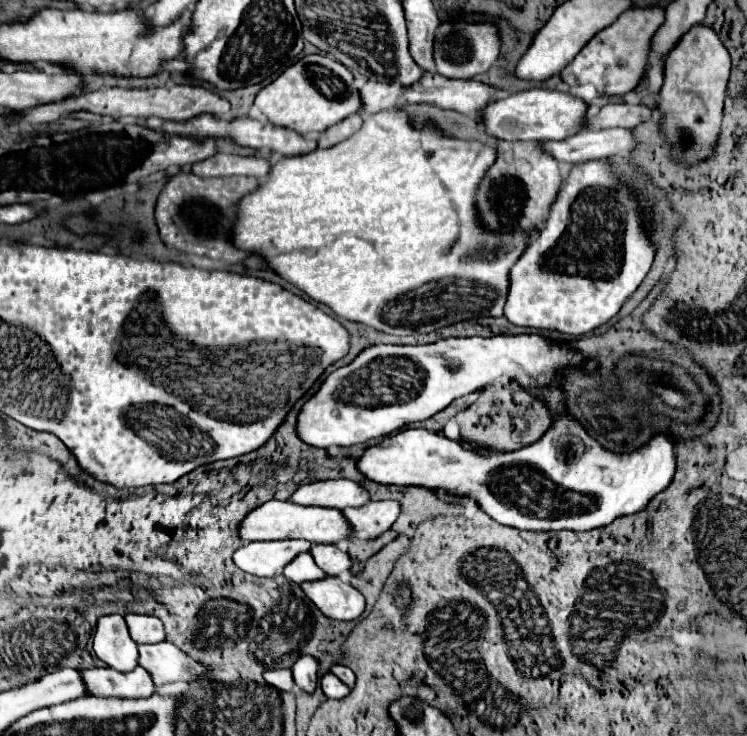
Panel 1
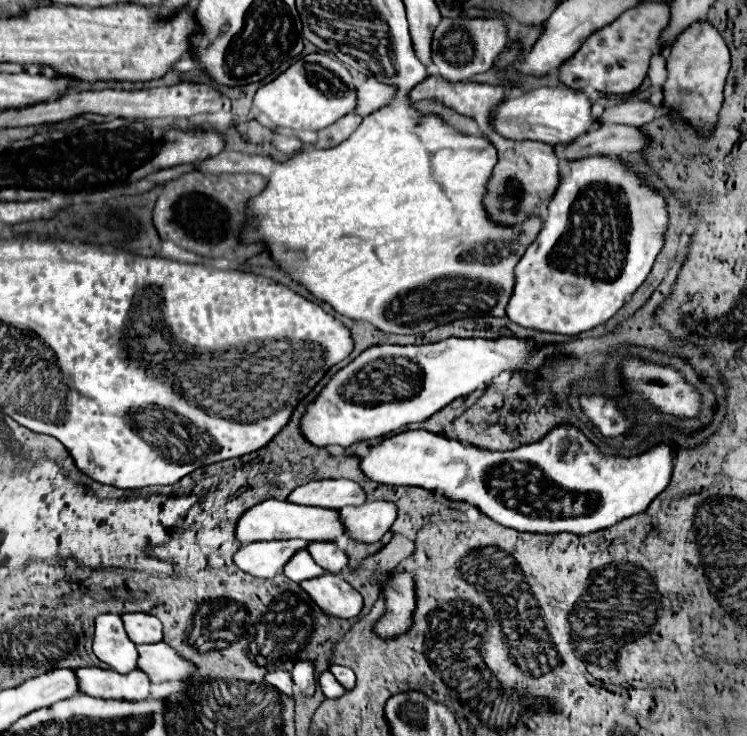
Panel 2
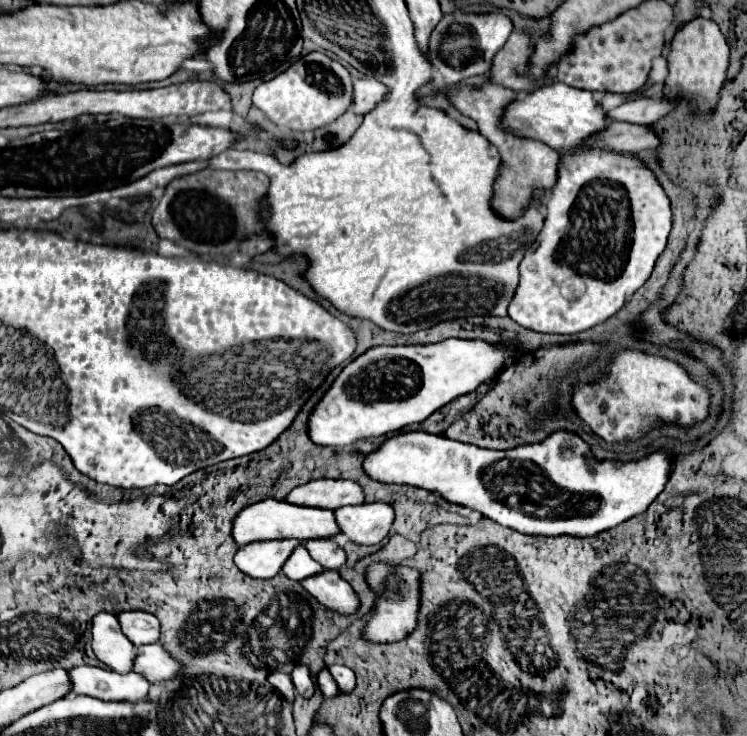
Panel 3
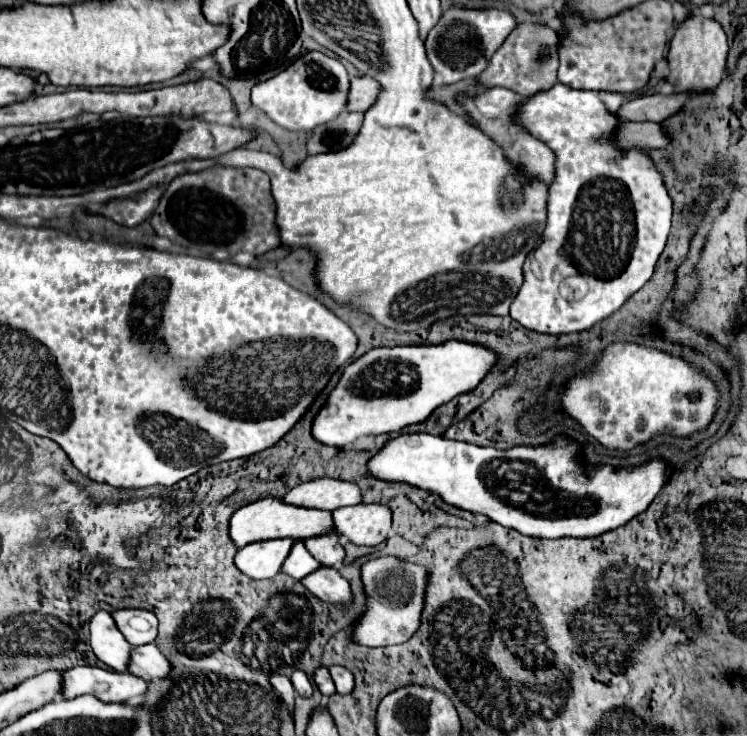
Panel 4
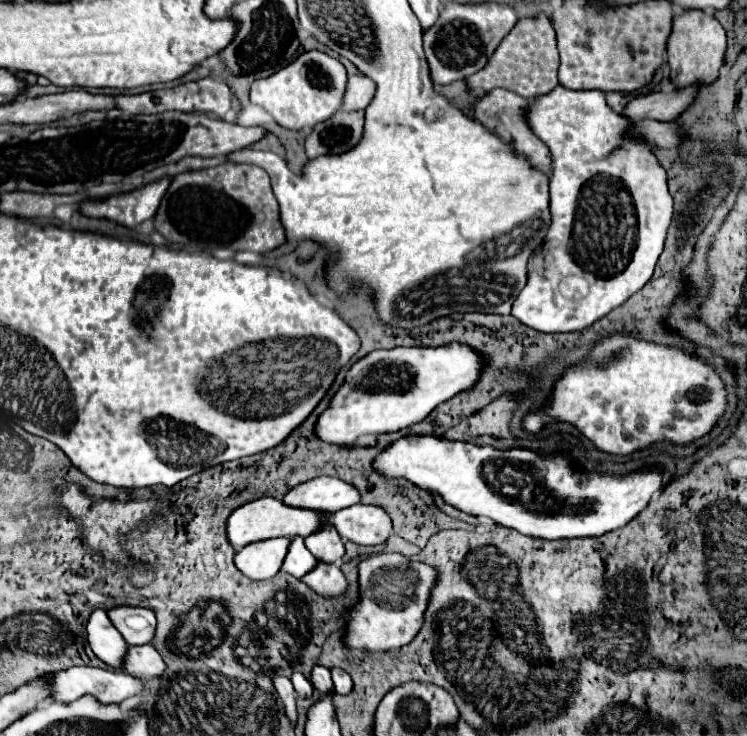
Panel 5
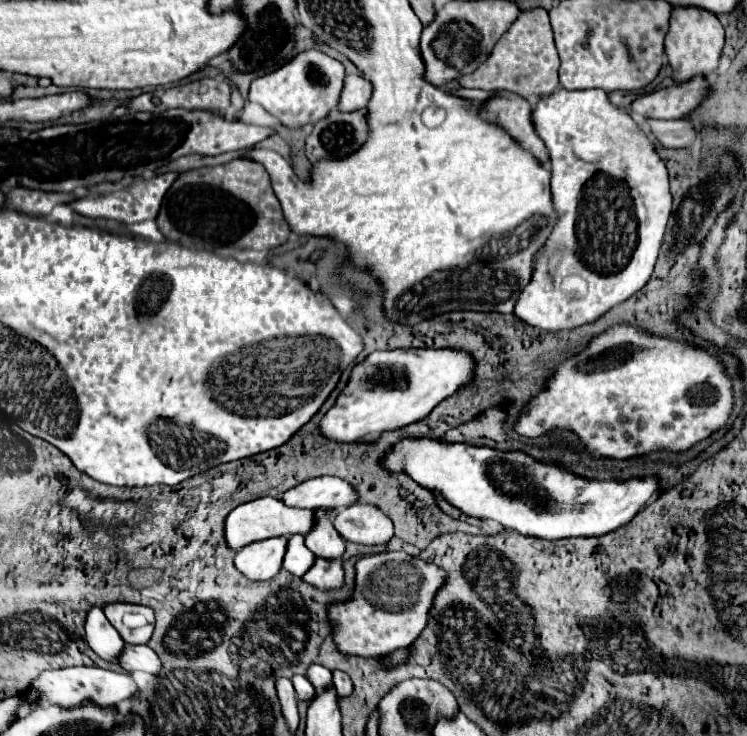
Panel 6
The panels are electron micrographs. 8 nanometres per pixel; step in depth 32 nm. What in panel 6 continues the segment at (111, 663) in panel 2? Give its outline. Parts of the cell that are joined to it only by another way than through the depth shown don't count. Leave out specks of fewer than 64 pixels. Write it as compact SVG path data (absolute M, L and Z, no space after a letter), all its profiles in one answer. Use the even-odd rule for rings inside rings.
M92 606L86 614L86 642L88 646L104 660L116 662L116 656L120 656L124 648L124 640L120 640L120 634L112 624L108 624L104 612L100 608Z

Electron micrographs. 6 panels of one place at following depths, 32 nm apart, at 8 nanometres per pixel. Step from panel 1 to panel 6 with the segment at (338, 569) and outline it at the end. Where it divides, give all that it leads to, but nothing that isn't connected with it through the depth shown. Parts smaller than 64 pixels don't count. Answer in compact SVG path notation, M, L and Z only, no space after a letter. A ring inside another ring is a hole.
M322 508L314 510L316 524L306 534L306 546L316 554L324 558L340 558L344 554L344 540L332 526L332 512L326 512Z

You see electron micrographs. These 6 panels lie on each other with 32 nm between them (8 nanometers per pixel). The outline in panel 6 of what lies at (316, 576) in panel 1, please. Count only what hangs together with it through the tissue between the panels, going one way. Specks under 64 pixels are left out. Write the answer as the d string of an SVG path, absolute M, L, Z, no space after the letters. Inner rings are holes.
M294 534L288 538L284 556L284 568L288 572L292 572L294 576L304 576L304 572L314 564L314 560L316 556L306 548L302 534Z

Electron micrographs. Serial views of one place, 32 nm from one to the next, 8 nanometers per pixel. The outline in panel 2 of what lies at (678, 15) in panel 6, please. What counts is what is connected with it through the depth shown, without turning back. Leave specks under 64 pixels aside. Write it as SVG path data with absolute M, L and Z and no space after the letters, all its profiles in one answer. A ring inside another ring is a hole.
M698 20L676 36L666 62L668 78L664 84L664 106L670 110L680 110L680 116L690 124L696 124L700 132L712 132L712 124L716 124L716 114L722 104L724 82L730 70L730 52L724 38L710 22Z

